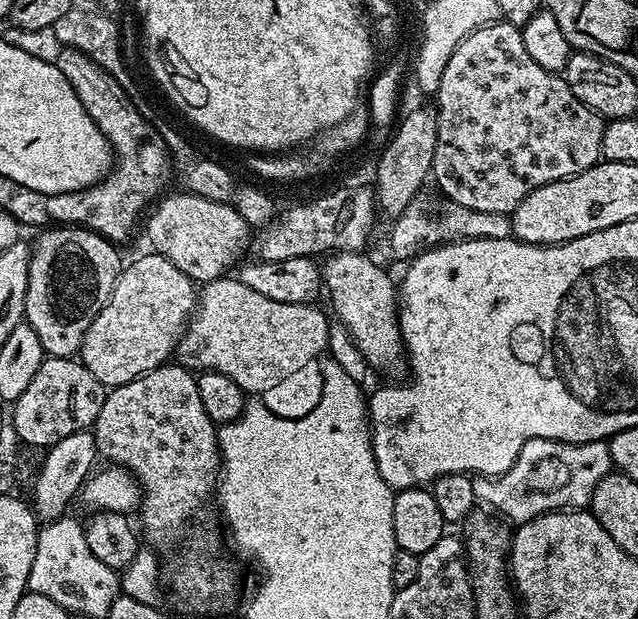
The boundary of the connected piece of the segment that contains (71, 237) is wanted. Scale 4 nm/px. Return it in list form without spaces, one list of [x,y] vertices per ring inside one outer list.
[[[51,227],[55,229],[46,228],[44,231],[46,233],[41,233],[37,237],[37,246],[34,244],[32,246],[31,252],[29,254],[29,282],[27,283],[27,299],[25,300],[25,321],[30,325],[30,327],[35,331],[35,335],[39,335],[39,343],[43,343],[43,347],[45,348],[46,354],[50,357],[73,357],[74,355],[80,354],[81,344],[83,343],[83,339],[85,338],[85,332],[87,331],[87,327],[91,327],[91,323],[95,319],[95,315],[99,315],[99,311],[103,311],[103,307],[109,302],[109,297],[113,293],[113,288],[115,287],[115,283],[117,282],[117,274],[121,272],[123,268],[123,260],[121,261],[121,257],[117,254],[119,251],[118,246],[112,241],[109,241],[105,237],[101,237],[99,233],[95,233],[90,229],[84,227]]]

